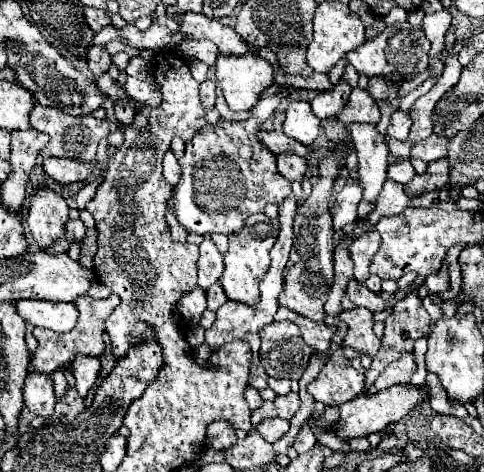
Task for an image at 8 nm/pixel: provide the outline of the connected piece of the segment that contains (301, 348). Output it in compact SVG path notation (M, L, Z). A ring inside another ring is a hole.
M292 321L270 323L260 329L260 365L268 377L300 379L312 357L312 349L300 337L300 329Z

